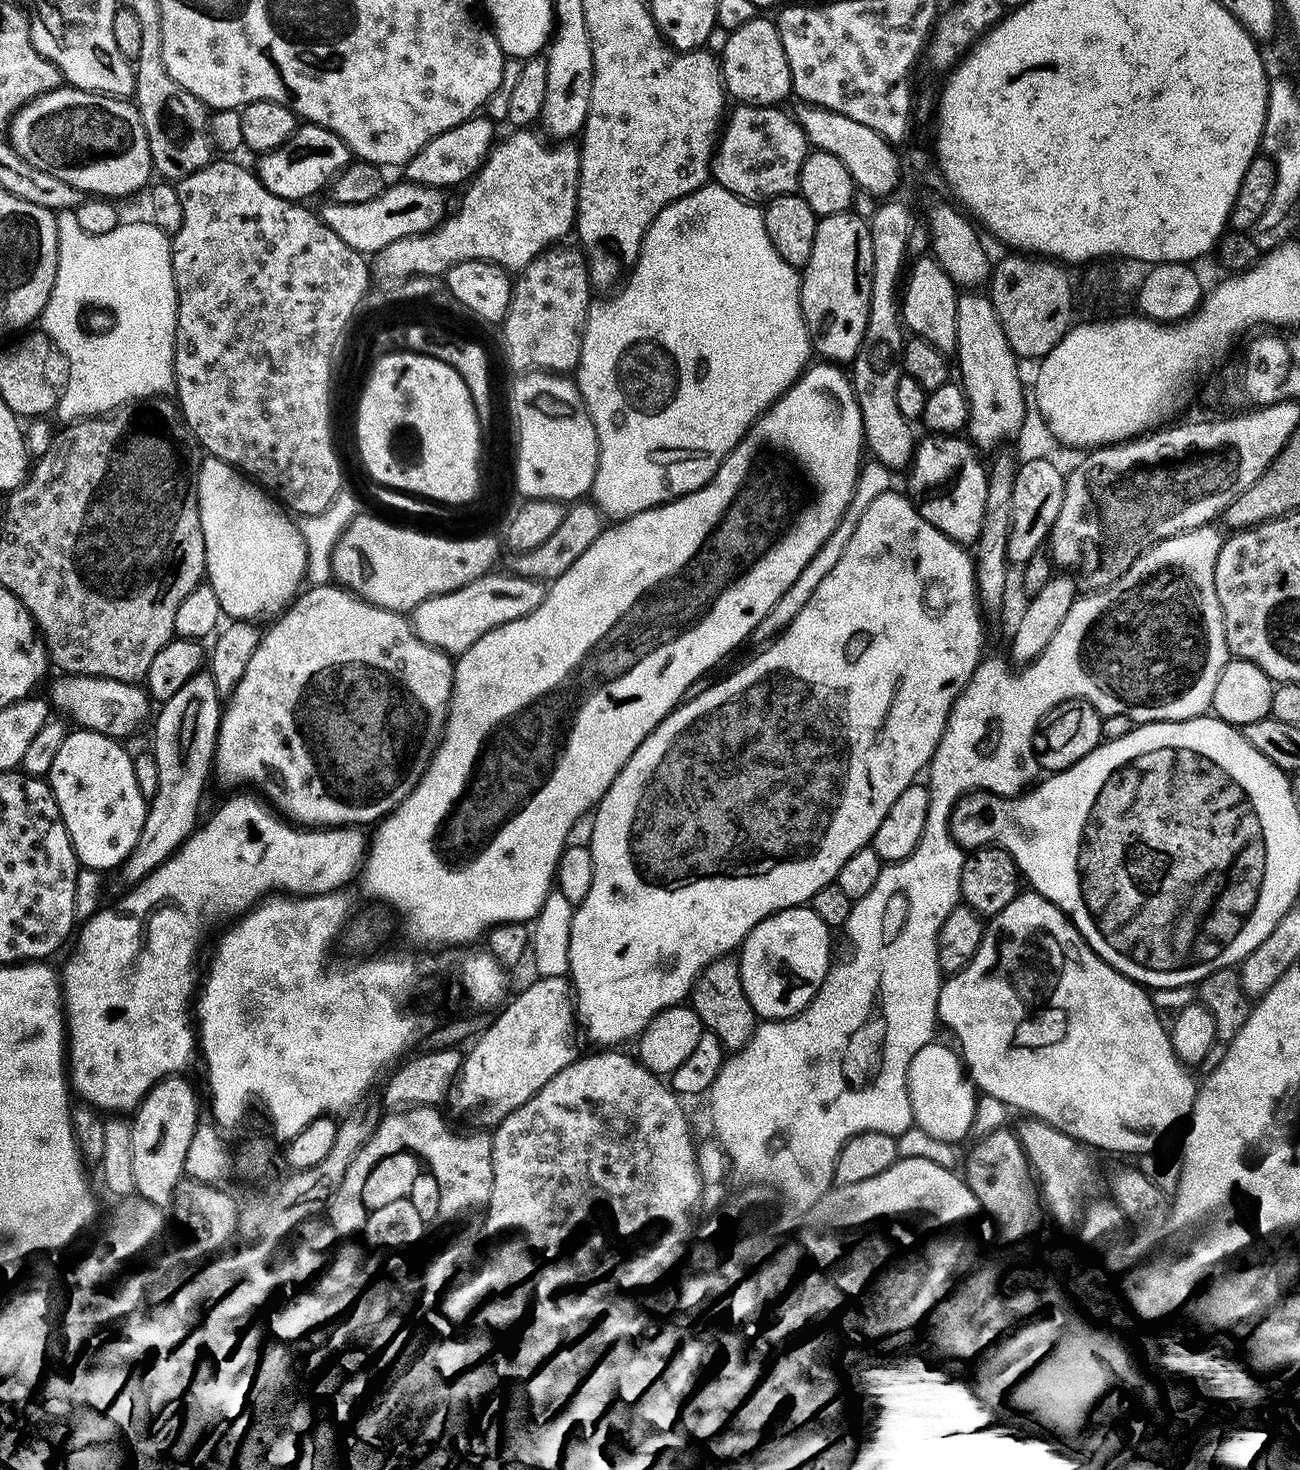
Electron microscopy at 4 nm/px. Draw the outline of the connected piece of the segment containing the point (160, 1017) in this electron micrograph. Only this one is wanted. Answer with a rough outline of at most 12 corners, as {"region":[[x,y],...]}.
{"region":[[230,797],[75,933],[66,1075],[135,1113],[197,1055],[207,908],[348,886],[363,827]]}

